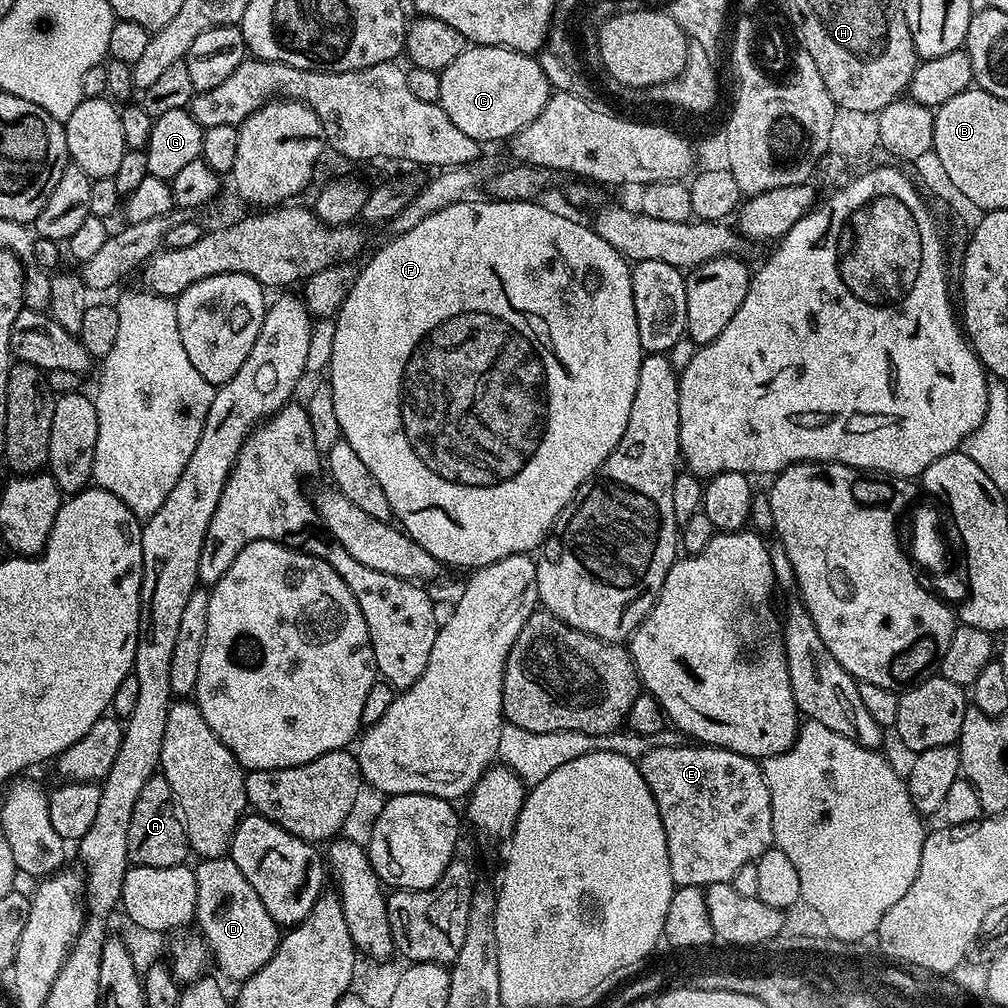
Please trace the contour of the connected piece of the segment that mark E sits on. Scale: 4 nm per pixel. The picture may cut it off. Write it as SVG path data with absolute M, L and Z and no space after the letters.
M689 746L650 750L638 763L666 830L673 885L704 890L709 884L729 883L742 866L753 863L766 849L773 847L770 790L766 786L763 767L753 757L725 748Z

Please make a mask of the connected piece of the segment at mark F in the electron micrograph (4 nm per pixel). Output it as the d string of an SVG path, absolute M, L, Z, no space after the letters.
M465 198L430 214L430 218L422 218L414 230L406 230L406 234L401 236L392 236L389 244L384 244L368 260L365 268L361 267L356 274L354 286L346 294L339 312L336 313L334 321L336 329L334 330L334 346L332 363L330 365L330 383L332 393L334 394L334 410L338 413L338 426L340 435L346 441L350 442L354 454L362 458L366 470L374 474L374 482L382 486L382 491L386 493L386 502L390 502L395 523L399 525L403 532L422 550L434 554L434 558L440 561L441 565L448 566L453 564L456 568L468 568L475 570L483 568L485 564L493 564L507 556L518 556L521 554L532 554L539 549L540 545L548 539L553 524L563 508L576 499L576 492L585 482L590 479L594 473L610 458L614 446L622 442L622 434L626 434L626 422L630 418L630 406L634 406L634 390L638 390L638 370L646 355L643 348L640 347L638 338L638 318L634 314L634 294L632 293L632 268L629 261L621 256L610 242L598 238L598 234L587 223L579 224L576 220L571 220L568 216L563 216L560 212L551 212L548 208L543 208L540 202L532 200L524 201L498 201L495 198L489 200L472 200L476 198Z

